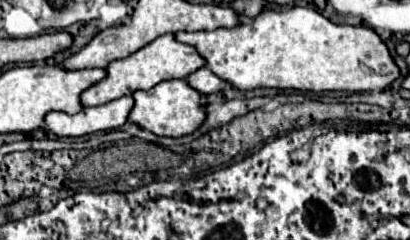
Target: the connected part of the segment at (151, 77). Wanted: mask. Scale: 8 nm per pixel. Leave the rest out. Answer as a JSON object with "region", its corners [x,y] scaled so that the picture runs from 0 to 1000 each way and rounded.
{"region":[[[393,146],[378,171],[368,171],[363,188],[344,196],[339,213],[329,213],[324,229],[276,254],[261,279],[261,321],[251,338],[241,338],[237,354],[217,363],[202,396],[198,396],[198,429],[207,446],[222,438],[256,438],[266,421],[280,421],[300,396],[324,396],[339,371],[368,371],[393,338],[412,338],[412,329],[456,329],[471,296],[490,288],[500,271],[500,246],[480,221],[476,196],[437,179],[422,146]]]}

